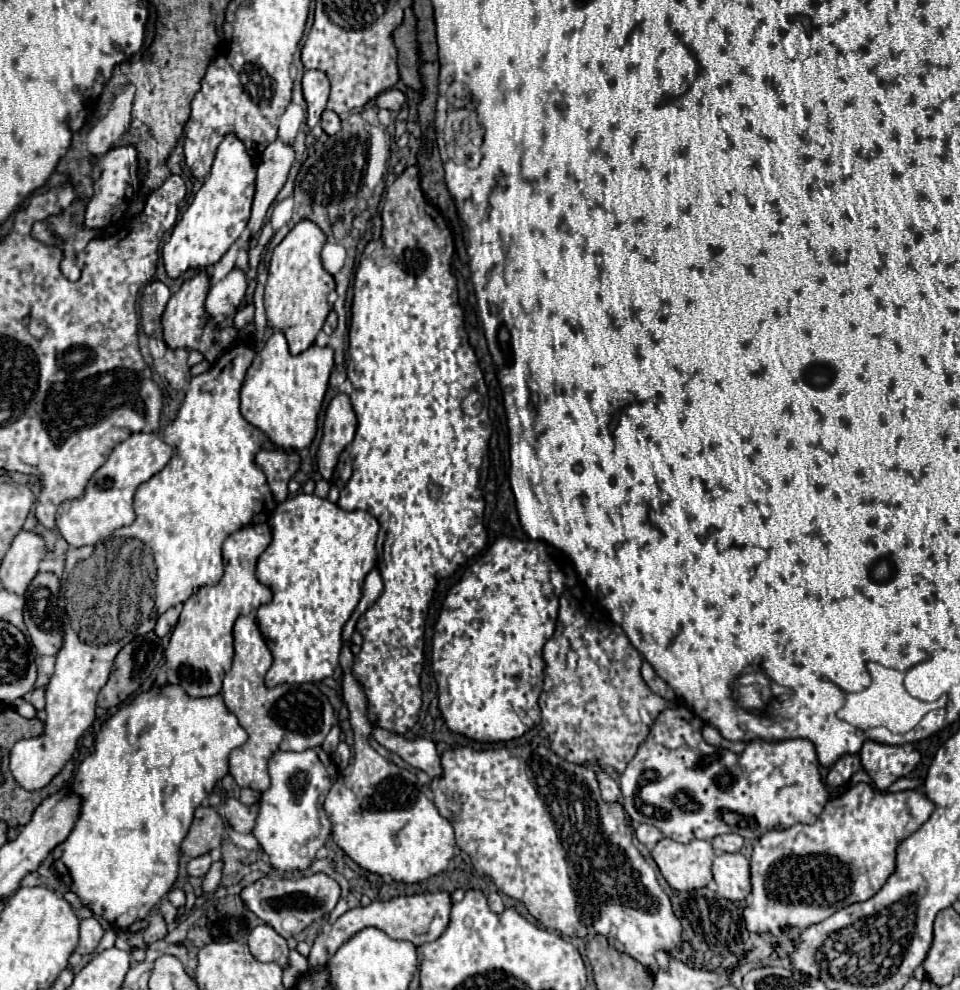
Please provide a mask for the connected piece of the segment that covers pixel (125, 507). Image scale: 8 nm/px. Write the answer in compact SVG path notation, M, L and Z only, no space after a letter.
M155 432L151 434L131 434L127 440L119 442L109 454L107 462L91 476L83 498L67 500L57 510L57 530L69 542L69 546L97 544L113 534L113 530L129 526L135 520L133 494L139 484L147 482L153 474L165 468L171 460L171 446L159 440Z

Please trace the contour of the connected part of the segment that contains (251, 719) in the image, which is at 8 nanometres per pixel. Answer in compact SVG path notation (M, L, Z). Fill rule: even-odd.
M239 616L233 626L235 656L233 668L223 680L221 696L237 722L245 728L249 740L235 748L229 756L229 774L241 788L253 788L265 792L269 788L267 760L277 750L295 750L303 752L307 748L321 746L331 726L337 722L335 710L329 704L327 696L315 684L281 684L275 688L261 688L265 672L269 670L273 656L259 632L257 622L251 616Z

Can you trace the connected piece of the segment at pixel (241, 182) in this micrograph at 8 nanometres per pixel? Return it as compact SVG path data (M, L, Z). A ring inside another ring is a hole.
M231 132L217 148L215 162L203 186L195 194L191 206L175 224L171 238L163 246L163 262L171 278L181 276L189 268L205 268L221 260L231 244L241 236L249 222L251 202L255 194L255 164L245 144Z

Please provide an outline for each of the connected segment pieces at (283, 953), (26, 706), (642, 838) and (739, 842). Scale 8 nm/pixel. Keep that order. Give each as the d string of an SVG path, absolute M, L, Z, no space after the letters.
M261 924L249 934L249 950L261 962L275 962L281 968L289 966L289 948L283 936L279 936L269 924Z
M17 698L17 700L13 700L13 702L11 702L11 706L13 706L21 716L25 716L25 718L35 718L35 708L33 708L27 700Z
M641 824L641 826L635 830L635 836L637 836L637 840L639 840L641 844L655 844L655 842L659 842L659 840L663 838L663 834L661 834L657 828L649 826L649 824Z
M721 834L711 840L713 848L719 852L739 852L743 846L743 838L739 834Z

